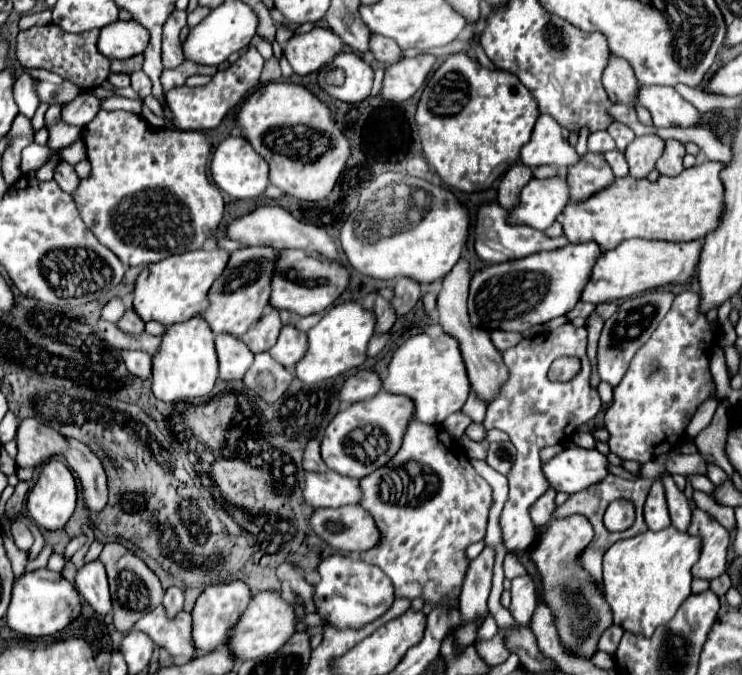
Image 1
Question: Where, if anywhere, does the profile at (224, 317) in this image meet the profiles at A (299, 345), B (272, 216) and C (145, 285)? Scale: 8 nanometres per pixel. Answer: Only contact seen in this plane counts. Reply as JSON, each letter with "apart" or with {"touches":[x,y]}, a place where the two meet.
{"A":"apart","B":{"touches":[262,245]},"C":{"touches":[212,284]}}

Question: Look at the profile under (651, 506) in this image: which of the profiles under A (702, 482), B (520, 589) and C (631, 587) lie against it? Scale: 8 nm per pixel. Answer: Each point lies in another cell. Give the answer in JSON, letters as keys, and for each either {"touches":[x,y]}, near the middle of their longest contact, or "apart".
{"A":"apart","B":"apart","C":{"touches":[659,530]}}

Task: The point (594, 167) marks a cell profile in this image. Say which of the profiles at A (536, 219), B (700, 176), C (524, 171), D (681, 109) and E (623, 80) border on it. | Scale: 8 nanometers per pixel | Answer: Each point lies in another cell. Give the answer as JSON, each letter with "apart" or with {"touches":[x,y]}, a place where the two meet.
{"A":{"touches":[568,186]},"B":{"touches":[593,193]},"C":"apart","D":"apart","E":"apart"}

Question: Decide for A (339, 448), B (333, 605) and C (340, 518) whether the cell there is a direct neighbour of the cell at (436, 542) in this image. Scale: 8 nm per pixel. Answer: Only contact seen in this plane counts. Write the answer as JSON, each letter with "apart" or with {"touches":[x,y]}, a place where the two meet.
{"A":{"touches":[393,455]},"B":{"touches":[382,571]},"C":{"touches":[375,524]}}

